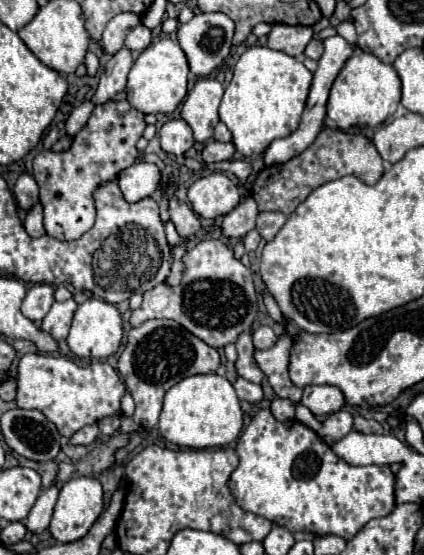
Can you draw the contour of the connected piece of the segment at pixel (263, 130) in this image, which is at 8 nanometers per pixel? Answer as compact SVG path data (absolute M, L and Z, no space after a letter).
M254 45L246 49L232 71L232 81L220 103L220 121L230 129L236 151L246 157L262 157L268 145L278 137L288 137L298 129L312 73L294 57Z

